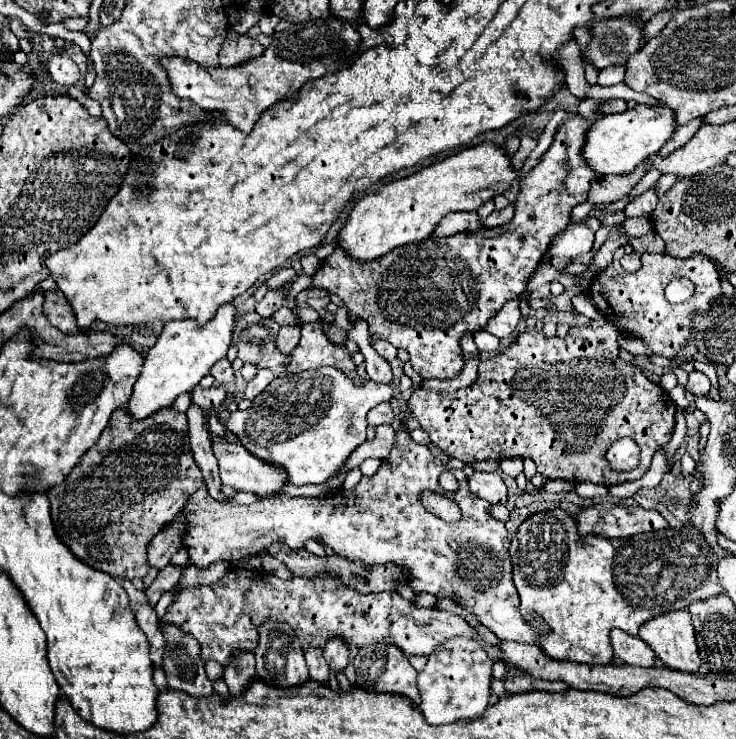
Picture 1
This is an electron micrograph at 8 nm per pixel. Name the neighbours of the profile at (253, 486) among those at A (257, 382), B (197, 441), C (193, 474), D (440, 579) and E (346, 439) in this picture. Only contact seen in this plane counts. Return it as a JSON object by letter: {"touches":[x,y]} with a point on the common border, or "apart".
{"A":"apart","B":{"touches":[217,460]},"C":"apart","D":{"touches":[270,498]},"E":{"touches":[267,461]}}

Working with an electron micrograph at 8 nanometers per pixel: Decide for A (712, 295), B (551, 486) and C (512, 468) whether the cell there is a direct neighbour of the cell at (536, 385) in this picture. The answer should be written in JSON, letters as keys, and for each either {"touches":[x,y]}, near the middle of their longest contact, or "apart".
{"A":{"touches":[612,323]},"B":{"touches":[561,478]},"C":{"touches":[510,457]}}

